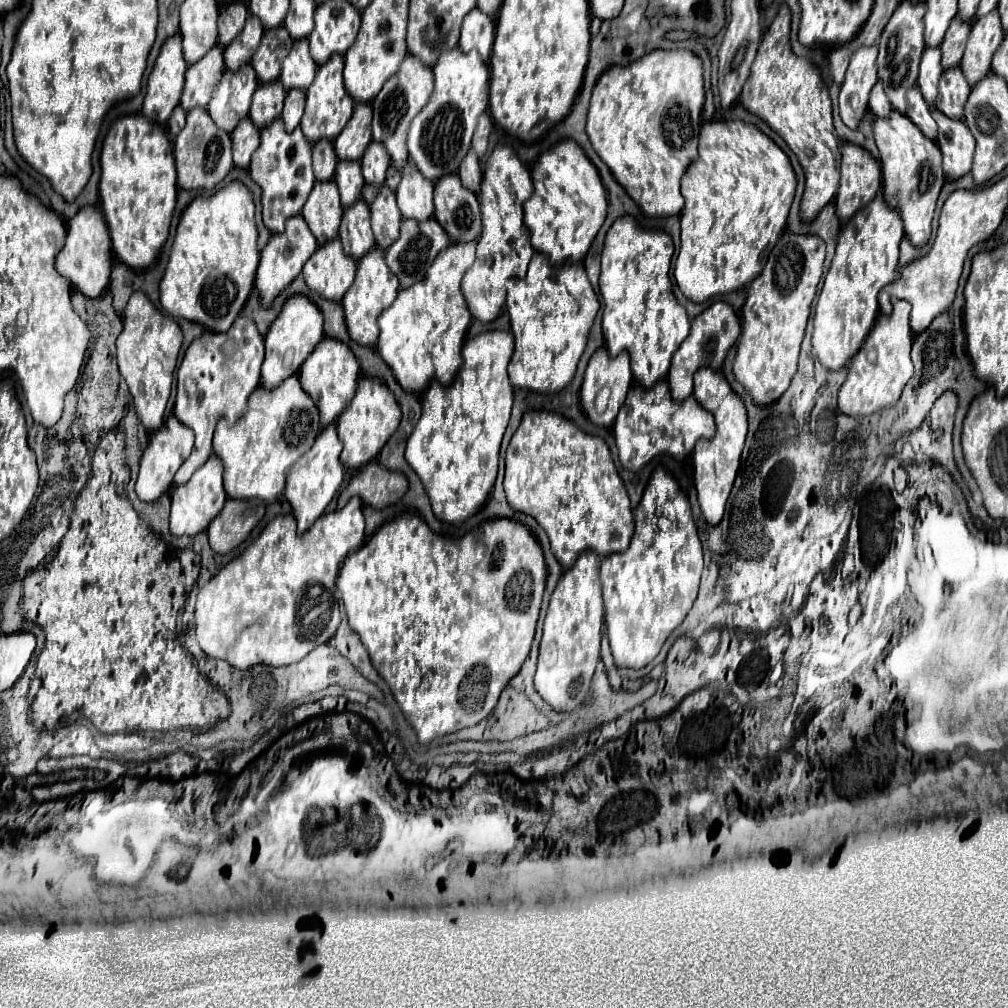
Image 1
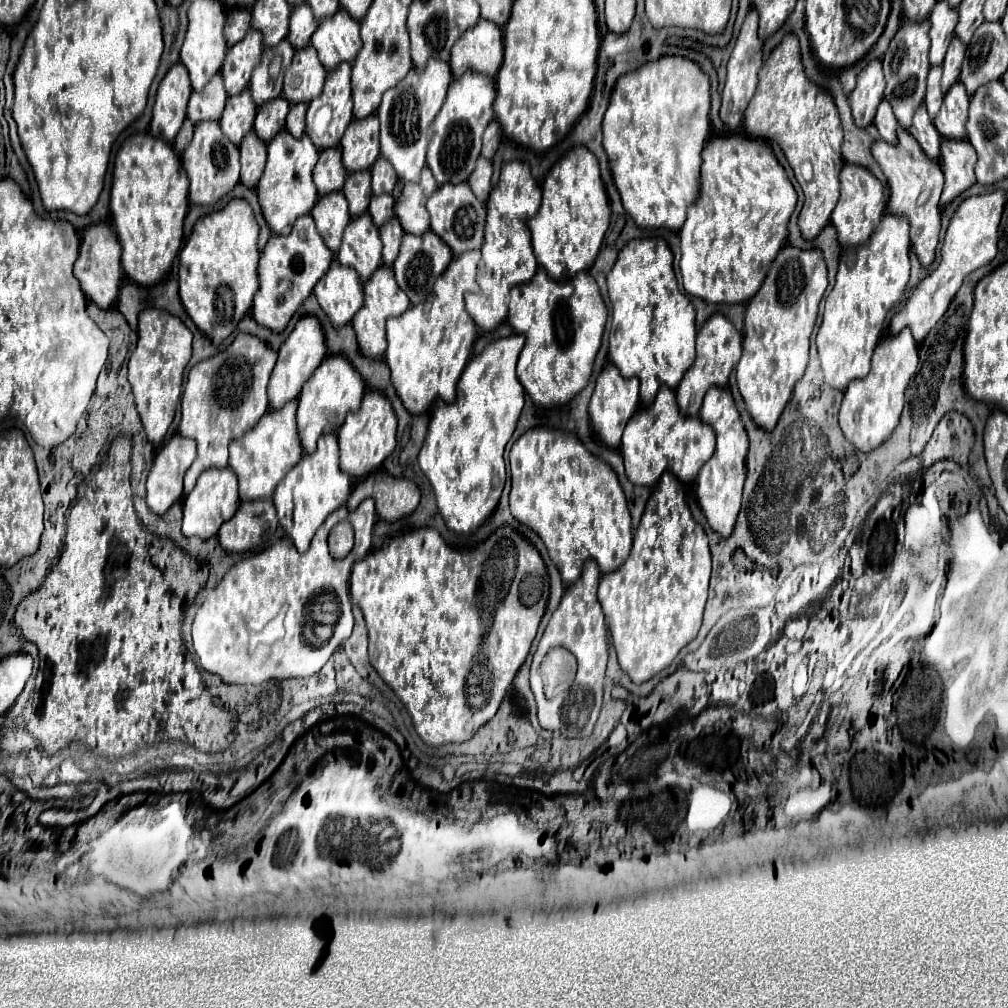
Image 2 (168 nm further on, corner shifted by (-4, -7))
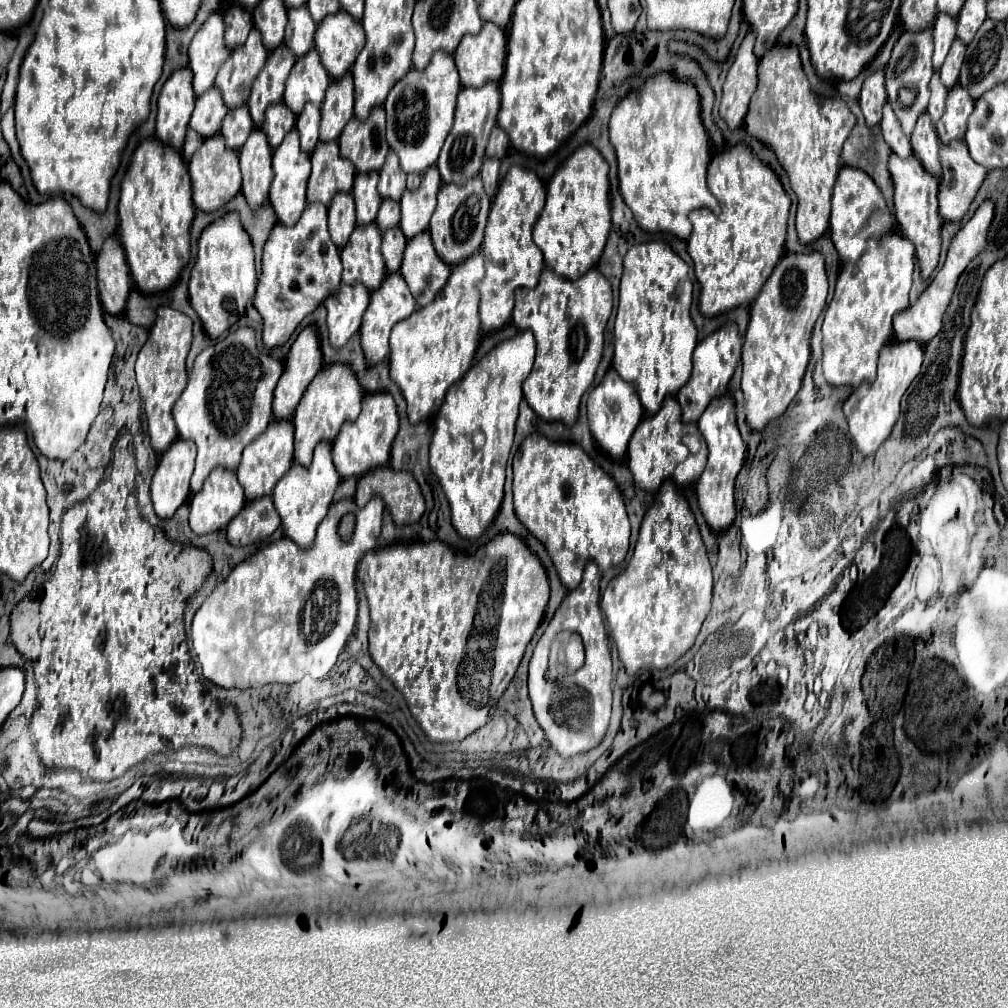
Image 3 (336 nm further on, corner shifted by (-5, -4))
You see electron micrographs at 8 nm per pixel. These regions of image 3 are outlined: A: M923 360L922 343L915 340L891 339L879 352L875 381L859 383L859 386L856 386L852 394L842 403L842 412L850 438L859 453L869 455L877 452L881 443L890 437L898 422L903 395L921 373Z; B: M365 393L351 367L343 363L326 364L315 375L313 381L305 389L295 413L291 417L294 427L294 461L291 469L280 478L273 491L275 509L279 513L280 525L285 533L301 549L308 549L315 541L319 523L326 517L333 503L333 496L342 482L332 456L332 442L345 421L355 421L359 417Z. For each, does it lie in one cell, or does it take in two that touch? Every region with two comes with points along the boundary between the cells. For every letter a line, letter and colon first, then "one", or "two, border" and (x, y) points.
A: one
B: two, border (331, 442), (322, 439), (313, 449), (308, 465), (294, 461)

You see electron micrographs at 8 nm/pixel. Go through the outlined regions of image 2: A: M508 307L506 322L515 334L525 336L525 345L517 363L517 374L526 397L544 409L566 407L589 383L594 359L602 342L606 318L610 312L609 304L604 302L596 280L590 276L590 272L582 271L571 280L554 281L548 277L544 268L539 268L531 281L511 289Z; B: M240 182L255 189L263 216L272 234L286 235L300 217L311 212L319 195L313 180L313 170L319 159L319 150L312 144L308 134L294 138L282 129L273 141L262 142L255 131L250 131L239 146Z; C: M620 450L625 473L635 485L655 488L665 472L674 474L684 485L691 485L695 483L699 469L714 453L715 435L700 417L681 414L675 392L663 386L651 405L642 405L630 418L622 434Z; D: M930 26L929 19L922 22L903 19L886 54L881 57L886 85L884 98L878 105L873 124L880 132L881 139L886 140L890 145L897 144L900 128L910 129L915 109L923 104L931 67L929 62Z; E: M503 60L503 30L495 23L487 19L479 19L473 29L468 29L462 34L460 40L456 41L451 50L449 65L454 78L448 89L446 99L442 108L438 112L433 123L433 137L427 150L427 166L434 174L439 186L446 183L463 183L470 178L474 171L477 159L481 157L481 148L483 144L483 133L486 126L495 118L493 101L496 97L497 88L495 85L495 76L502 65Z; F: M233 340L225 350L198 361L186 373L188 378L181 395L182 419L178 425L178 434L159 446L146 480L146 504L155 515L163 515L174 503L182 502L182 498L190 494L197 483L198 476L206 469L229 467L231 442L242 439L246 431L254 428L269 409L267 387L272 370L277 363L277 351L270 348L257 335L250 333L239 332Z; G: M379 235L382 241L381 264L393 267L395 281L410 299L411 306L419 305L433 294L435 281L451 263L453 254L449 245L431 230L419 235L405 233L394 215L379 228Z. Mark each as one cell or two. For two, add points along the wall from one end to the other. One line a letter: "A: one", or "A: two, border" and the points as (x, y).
A: one
B: two, border (267, 144), (266, 164), (255, 188)
C: one
D: two, border (883, 100), (891, 107), (900, 127)
E: two, border (454, 79), (468, 69), (472, 72), (485, 74), (493, 79)
F: two, border (178, 434), (189, 437), (196, 447), (196, 454), (183, 476), (182, 493), (184, 495)
G: two, border (405, 233), (401, 237), (399, 249), (393, 260), (393, 266)

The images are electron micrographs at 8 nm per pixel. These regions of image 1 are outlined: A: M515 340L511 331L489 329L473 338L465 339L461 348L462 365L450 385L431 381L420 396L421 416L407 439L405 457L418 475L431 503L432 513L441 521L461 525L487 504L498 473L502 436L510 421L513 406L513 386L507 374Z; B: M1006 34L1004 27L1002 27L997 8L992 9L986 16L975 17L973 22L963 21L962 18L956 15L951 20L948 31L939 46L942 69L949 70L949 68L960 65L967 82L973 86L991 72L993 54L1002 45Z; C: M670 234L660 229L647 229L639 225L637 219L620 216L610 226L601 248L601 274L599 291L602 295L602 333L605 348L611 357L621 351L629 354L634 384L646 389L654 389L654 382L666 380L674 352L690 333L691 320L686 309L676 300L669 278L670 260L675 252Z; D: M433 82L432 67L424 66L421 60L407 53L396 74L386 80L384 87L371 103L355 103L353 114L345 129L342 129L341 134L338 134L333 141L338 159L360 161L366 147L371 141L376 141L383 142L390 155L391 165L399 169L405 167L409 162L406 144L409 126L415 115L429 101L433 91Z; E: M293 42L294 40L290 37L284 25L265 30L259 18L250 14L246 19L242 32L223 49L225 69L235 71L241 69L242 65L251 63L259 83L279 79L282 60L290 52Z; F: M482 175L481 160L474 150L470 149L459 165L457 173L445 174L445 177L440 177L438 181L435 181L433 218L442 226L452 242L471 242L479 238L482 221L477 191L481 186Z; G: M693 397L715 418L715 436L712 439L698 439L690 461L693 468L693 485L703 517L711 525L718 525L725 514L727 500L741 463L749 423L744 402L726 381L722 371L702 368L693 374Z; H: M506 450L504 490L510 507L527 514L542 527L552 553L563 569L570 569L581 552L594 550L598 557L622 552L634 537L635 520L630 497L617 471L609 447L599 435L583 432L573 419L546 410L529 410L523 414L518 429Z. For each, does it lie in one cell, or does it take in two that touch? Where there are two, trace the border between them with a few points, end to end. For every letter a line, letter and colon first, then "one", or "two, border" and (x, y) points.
A: one
B: two, border (972, 22), (966, 43), (959, 64)
C: one
D: two, border (371, 103), (372, 118), (370, 130), (372, 140)
E: two, border (265, 30), (260, 43), (250, 58), (251, 62)
F: two, border (457, 173), (459, 180), (468, 189), (476, 193)
G: one
H: one

